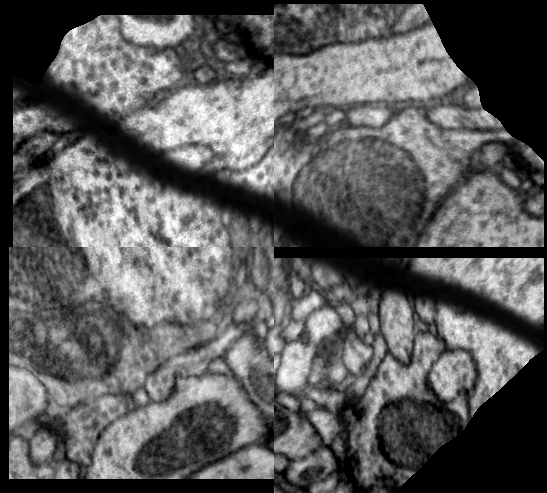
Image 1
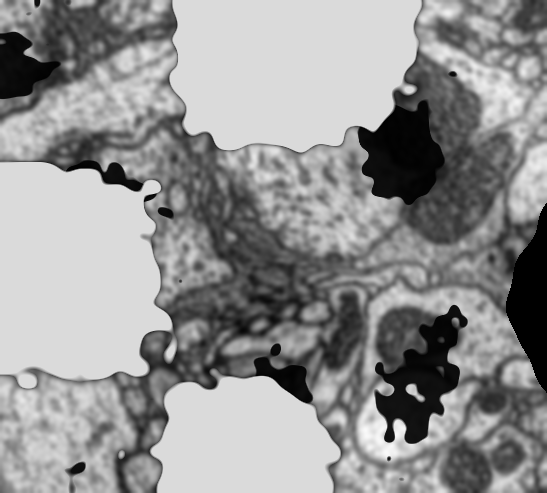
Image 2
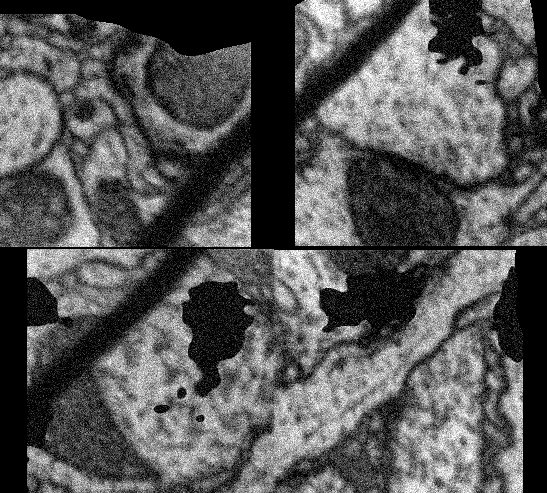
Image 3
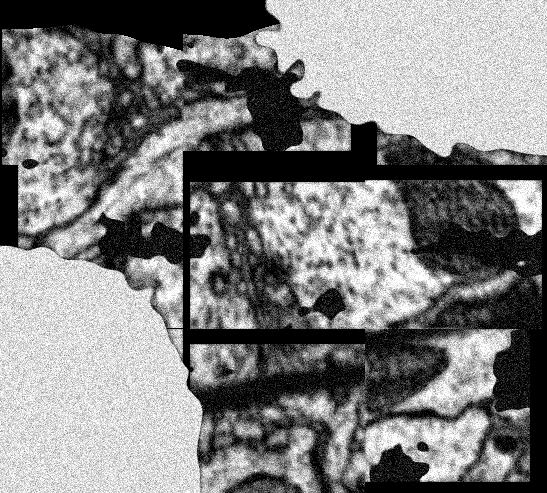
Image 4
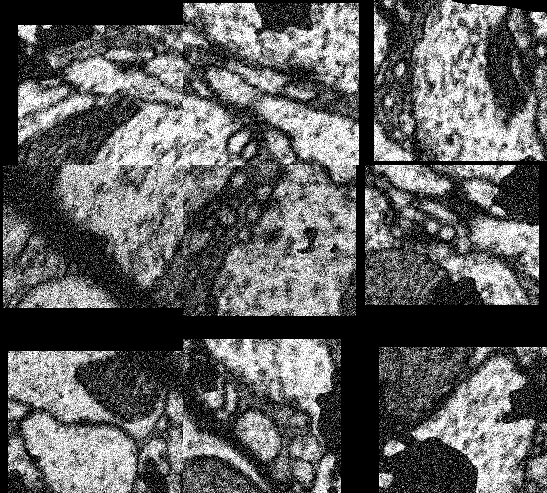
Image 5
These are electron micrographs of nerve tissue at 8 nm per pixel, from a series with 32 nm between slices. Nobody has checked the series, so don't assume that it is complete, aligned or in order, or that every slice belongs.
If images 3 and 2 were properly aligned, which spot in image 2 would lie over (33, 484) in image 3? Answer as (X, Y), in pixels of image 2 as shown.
(470, 49)

